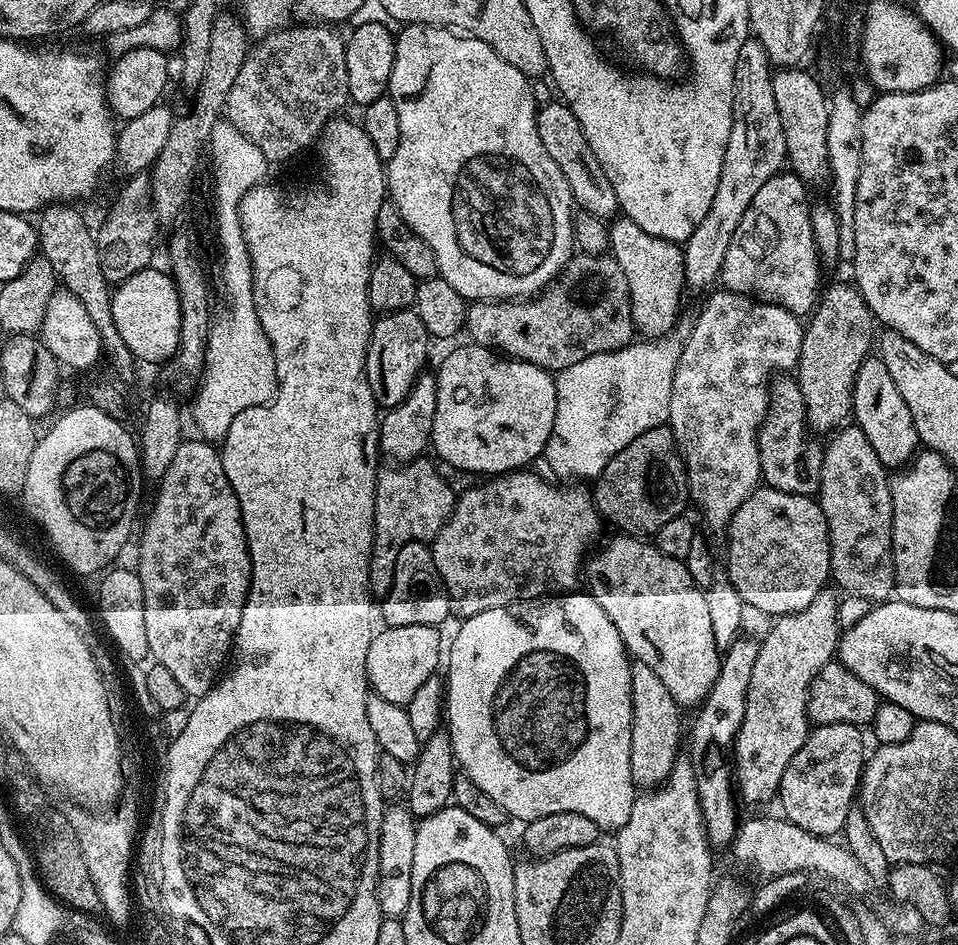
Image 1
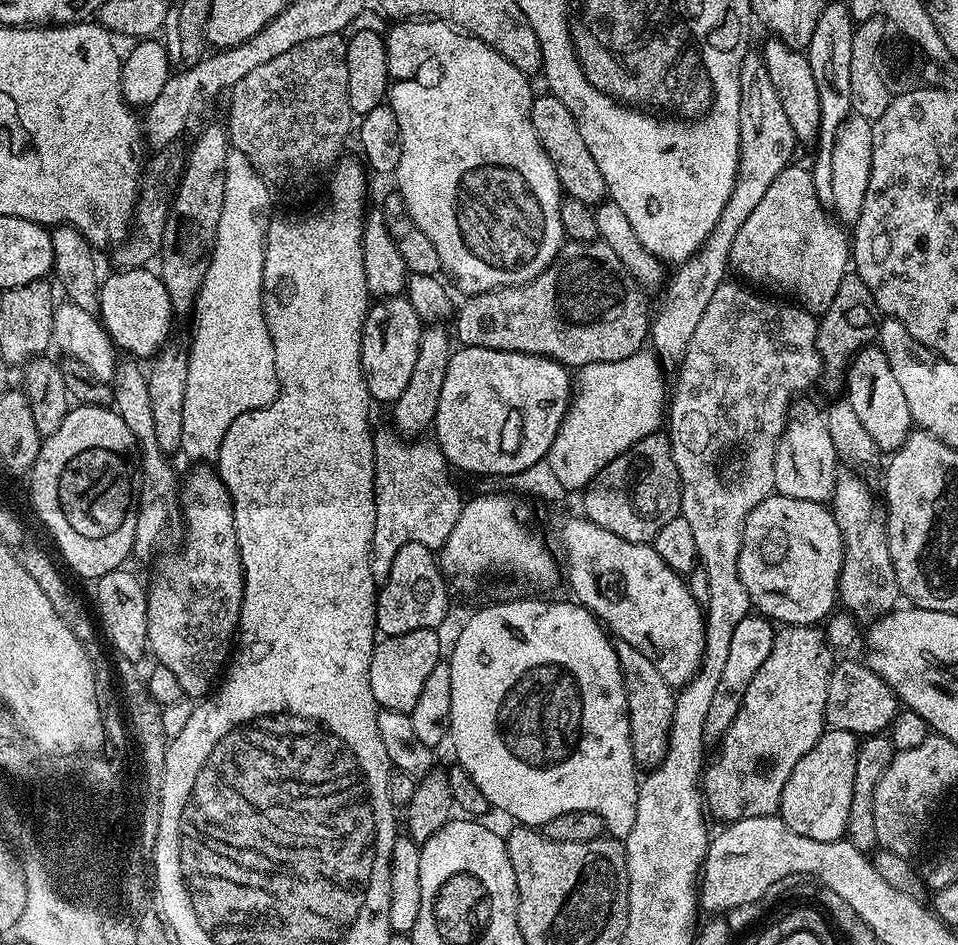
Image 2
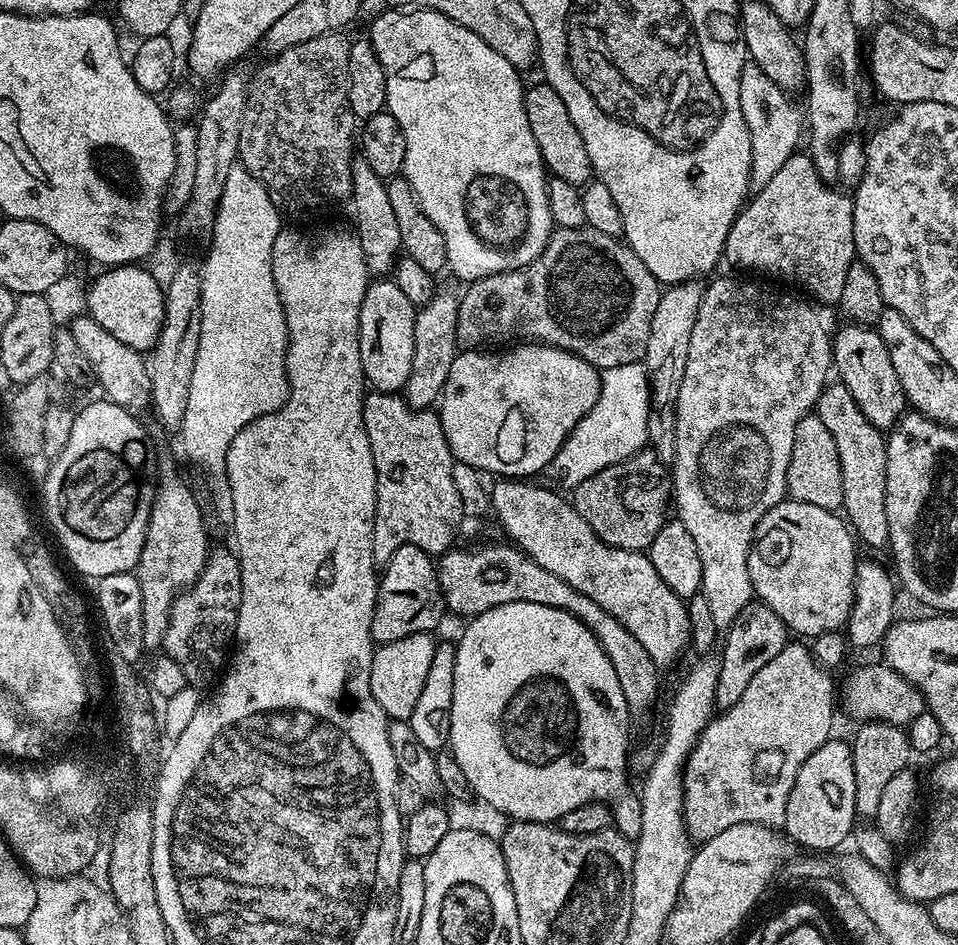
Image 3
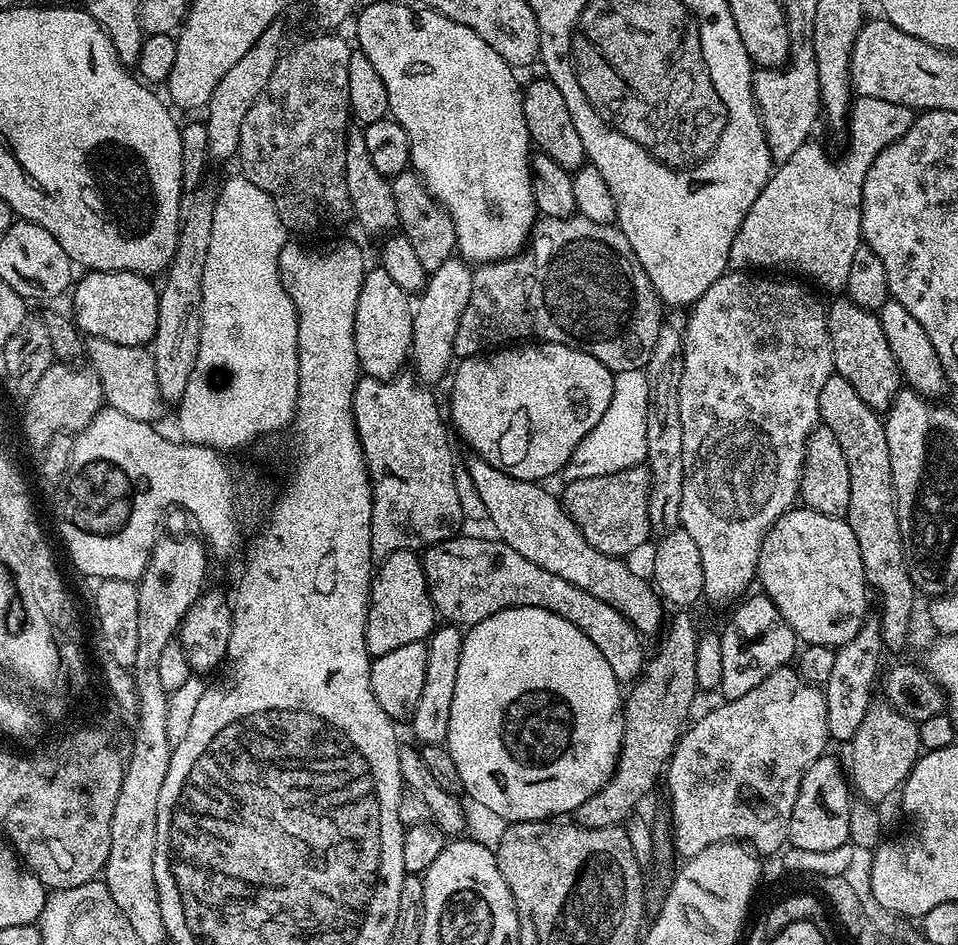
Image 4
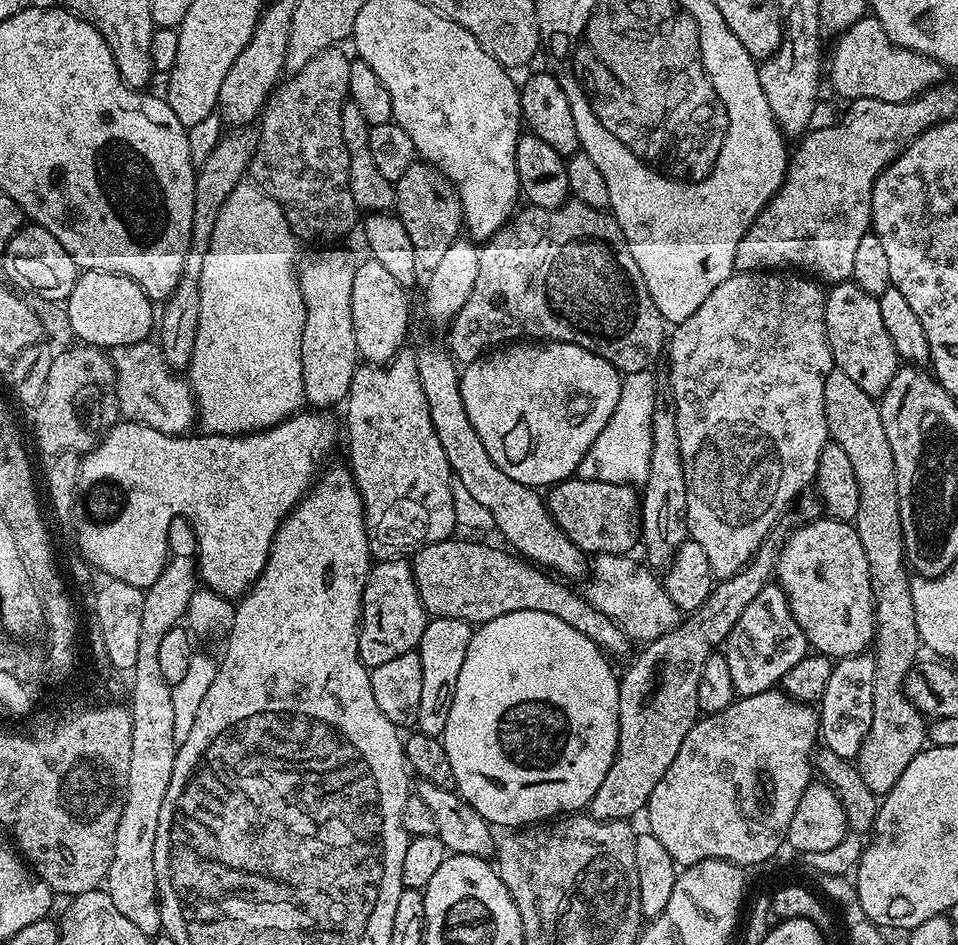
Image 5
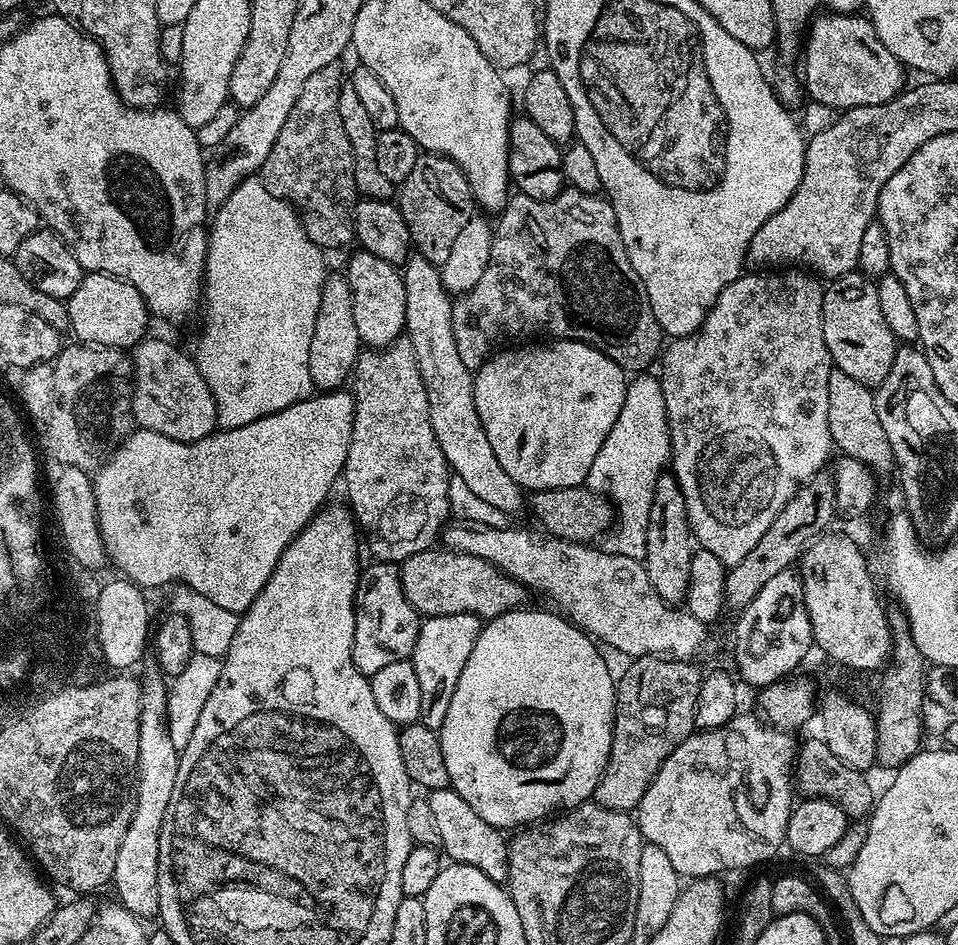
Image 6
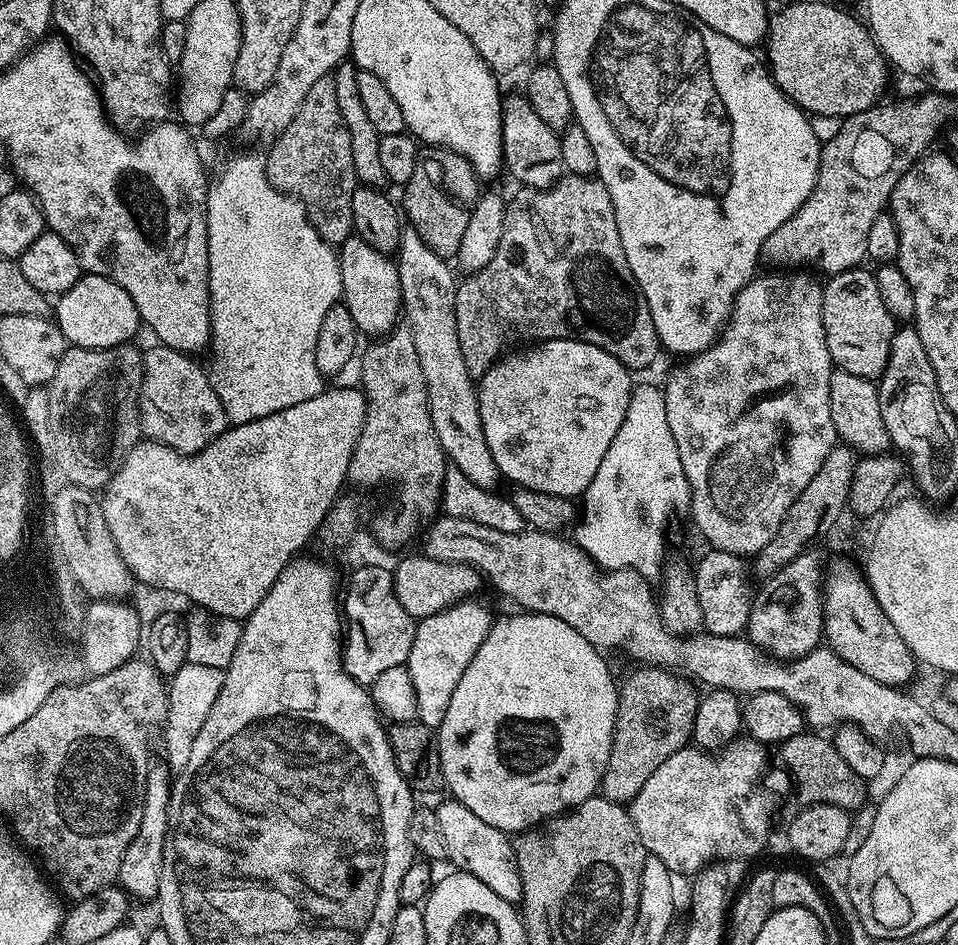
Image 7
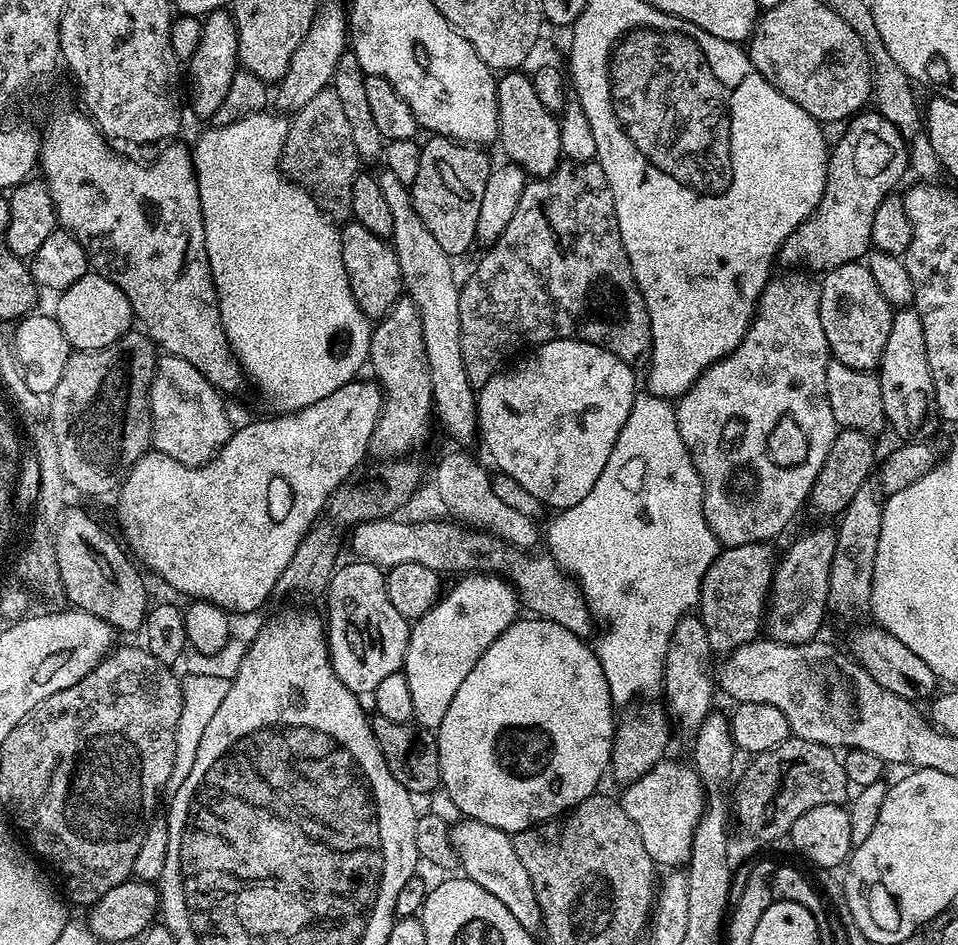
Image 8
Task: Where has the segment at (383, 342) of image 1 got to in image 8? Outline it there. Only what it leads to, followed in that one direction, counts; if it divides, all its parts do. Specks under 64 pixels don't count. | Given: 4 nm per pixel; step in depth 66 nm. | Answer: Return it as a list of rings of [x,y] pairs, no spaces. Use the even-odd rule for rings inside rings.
[[[355,222],[345,223],[339,229],[339,234],[342,242],[342,266],[346,266],[346,274],[350,278],[354,302],[370,318],[385,316],[394,306],[394,302],[402,296],[396,251],[385,237],[370,234],[366,226]]]

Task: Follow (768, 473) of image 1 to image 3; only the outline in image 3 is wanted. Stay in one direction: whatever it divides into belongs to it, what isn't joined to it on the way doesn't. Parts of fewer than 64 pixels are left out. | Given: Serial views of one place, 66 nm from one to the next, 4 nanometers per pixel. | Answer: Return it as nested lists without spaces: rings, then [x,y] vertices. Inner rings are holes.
[[[814,414],[802,417],[794,430],[794,450],[790,454],[790,466],[786,470],[787,495],[798,502],[810,502],[810,506],[839,509],[844,502],[842,490],[842,466],[838,462],[838,450],[830,430],[826,430],[822,418]]]

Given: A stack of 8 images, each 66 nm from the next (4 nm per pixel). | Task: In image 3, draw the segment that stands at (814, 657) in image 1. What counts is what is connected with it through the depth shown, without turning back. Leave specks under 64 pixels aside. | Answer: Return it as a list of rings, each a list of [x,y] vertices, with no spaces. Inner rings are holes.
[[[789,642],[758,670],[758,674],[754,674],[754,678],[750,678],[750,686],[746,686],[742,698],[738,698],[734,706],[713,715],[684,767],[684,824],[693,841],[709,840],[714,834],[722,834],[722,830],[739,824],[783,829],[786,802],[802,762],[833,735],[832,715],[838,712],[838,694],[834,684],[832,688],[832,676],[829,669],[813,659],[805,645],[803,648]]]

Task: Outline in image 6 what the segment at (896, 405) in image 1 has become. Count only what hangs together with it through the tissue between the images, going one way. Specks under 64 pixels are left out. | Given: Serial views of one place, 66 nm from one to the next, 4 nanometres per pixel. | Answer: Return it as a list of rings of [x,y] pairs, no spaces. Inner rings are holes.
[[[853,270],[835,277],[829,284],[832,285],[824,288],[822,302],[822,334],[832,355],[832,363],[850,374],[850,378],[858,378],[858,382],[869,386],[878,386],[886,374],[890,374],[890,366],[894,366],[898,341],[890,326],[886,326],[886,318],[882,318],[876,280]]]

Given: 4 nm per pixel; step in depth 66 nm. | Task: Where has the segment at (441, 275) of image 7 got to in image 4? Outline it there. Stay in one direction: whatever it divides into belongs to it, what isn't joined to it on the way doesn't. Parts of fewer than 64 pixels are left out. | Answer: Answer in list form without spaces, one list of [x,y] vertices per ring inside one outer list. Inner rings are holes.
[[[479,458],[467,461],[466,467],[479,497],[485,503],[487,523],[492,523],[492,528],[496,531],[493,533],[506,546],[518,550],[522,558],[542,566],[542,570],[550,570],[550,574],[558,574],[558,578],[574,582],[574,586],[594,594],[594,598],[602,598],[602,602],[614,606],[622,613],[636,627],[637,632],[647,634],[661,631],[665,623],[665,605],[660,593],[645,577],[644,581],[642,577],[635,576],[624,565],[627,563],[621,557],[607,556],[594,550],[594,546],[582,538],[578,526],[574,526],[557,493],[555,496],[554,493],[547,492],[543,483],[514,478]]]

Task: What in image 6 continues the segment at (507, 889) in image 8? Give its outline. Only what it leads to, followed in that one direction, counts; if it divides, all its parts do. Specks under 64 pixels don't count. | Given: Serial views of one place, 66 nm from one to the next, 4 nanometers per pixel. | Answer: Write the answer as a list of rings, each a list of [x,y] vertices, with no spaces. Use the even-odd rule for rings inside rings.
[[[451,787],[429,791],[426,798],[438,825],[439,847],[443,855],[449,861],[474,866],[474,870],[482,870],[486,878],[504,884],[508,879],[508,840],[505,833],[490,822],[478,818],[478,814],[470,810],[470,802],[457,796]]]

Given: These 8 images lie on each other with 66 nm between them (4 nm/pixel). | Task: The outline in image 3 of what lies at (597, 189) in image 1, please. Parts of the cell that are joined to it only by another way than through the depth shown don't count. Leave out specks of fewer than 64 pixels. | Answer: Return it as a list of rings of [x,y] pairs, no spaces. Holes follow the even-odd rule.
[[[546,82],[533,88],[525,87],[524,105],[526,122],[530,122],[530,130],[534,133],[534,142],[538,142],[545,169],[552,176],[562,178],[562,182],[570,182],[575,188],[583,189],[594,176],[590,154],[586,154],[582,134],[578,134],[578,126],[574,126],[574,121],[570,119],[570,110],[566,110],[566,102],[558,98],[558,90],[554,90]]]

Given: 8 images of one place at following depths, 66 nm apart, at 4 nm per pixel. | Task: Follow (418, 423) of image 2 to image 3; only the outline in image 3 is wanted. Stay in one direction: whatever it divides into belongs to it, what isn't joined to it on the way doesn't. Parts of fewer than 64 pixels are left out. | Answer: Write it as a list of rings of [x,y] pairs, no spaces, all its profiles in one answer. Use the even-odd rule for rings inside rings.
[[[437,291],[430,303],[423,305],[416,313],[414,322],[414,362],[410,366],[410,378],[404,383],[402,395],[411,408],[428,410],[439,401],[446,378],[450,374],[450,362],[454,362],[458,351],[456,327],[458,326],[457,293]]]

